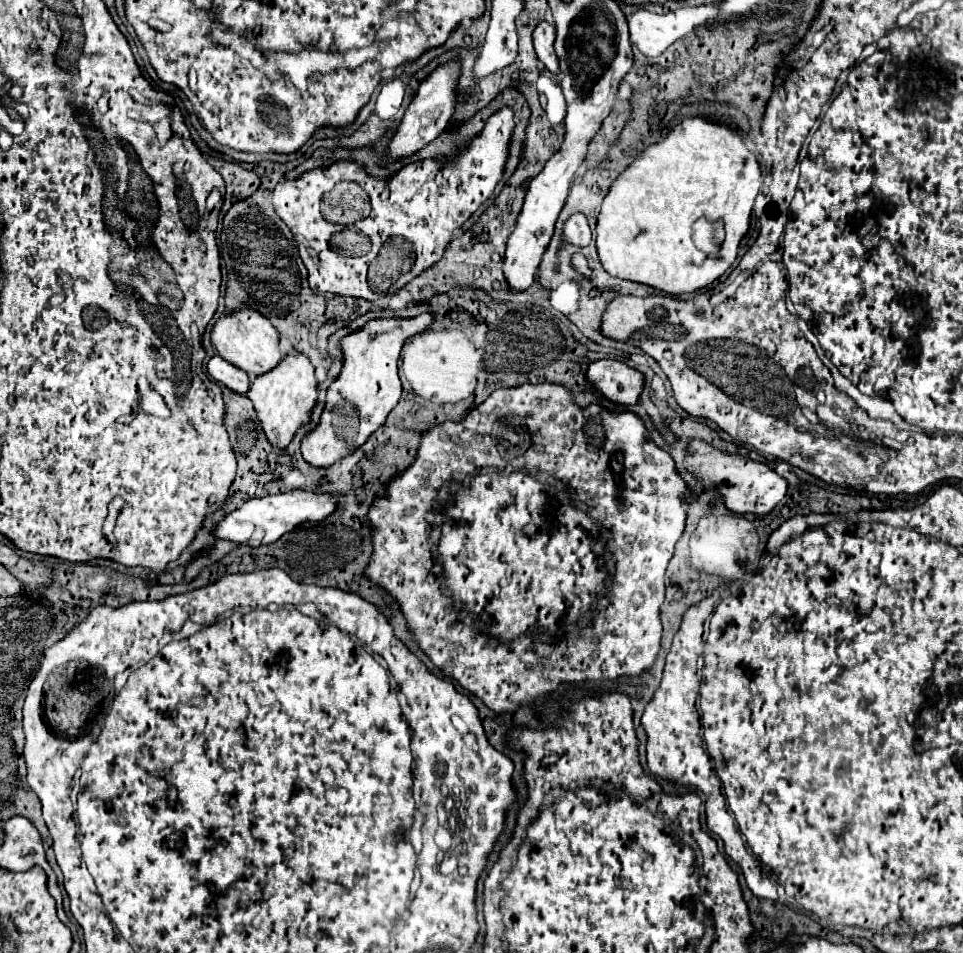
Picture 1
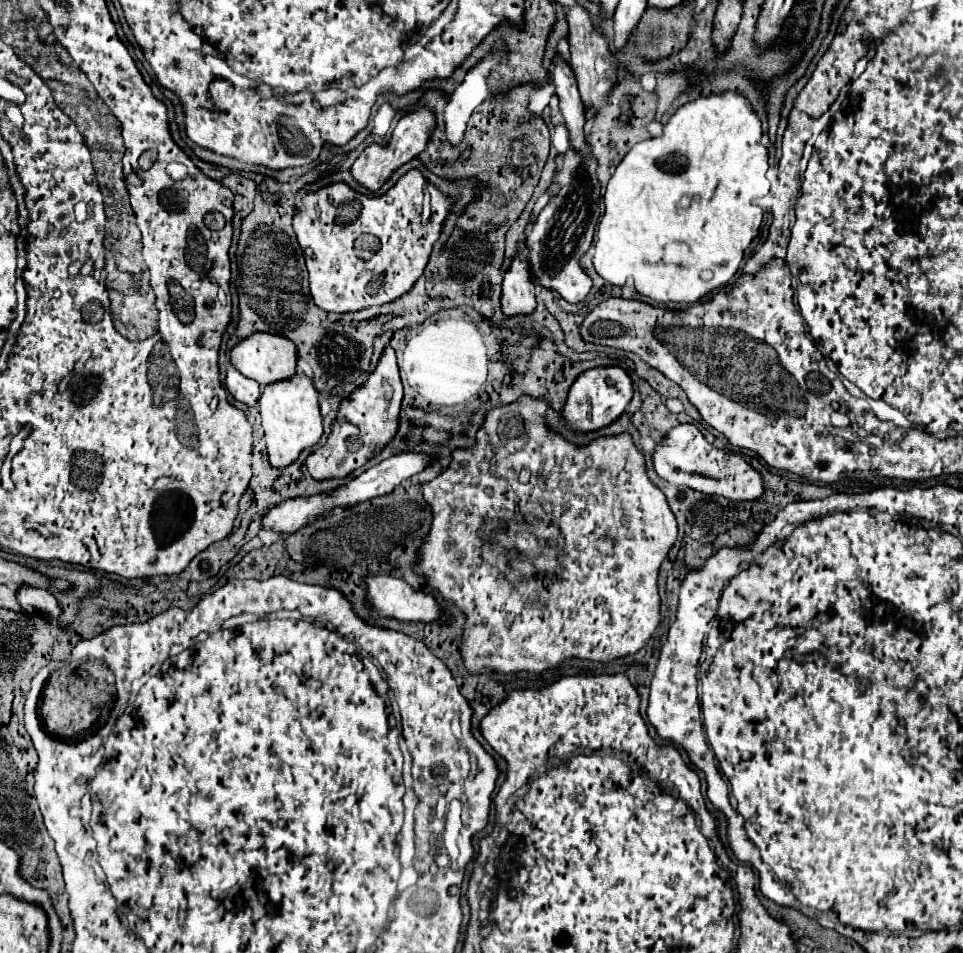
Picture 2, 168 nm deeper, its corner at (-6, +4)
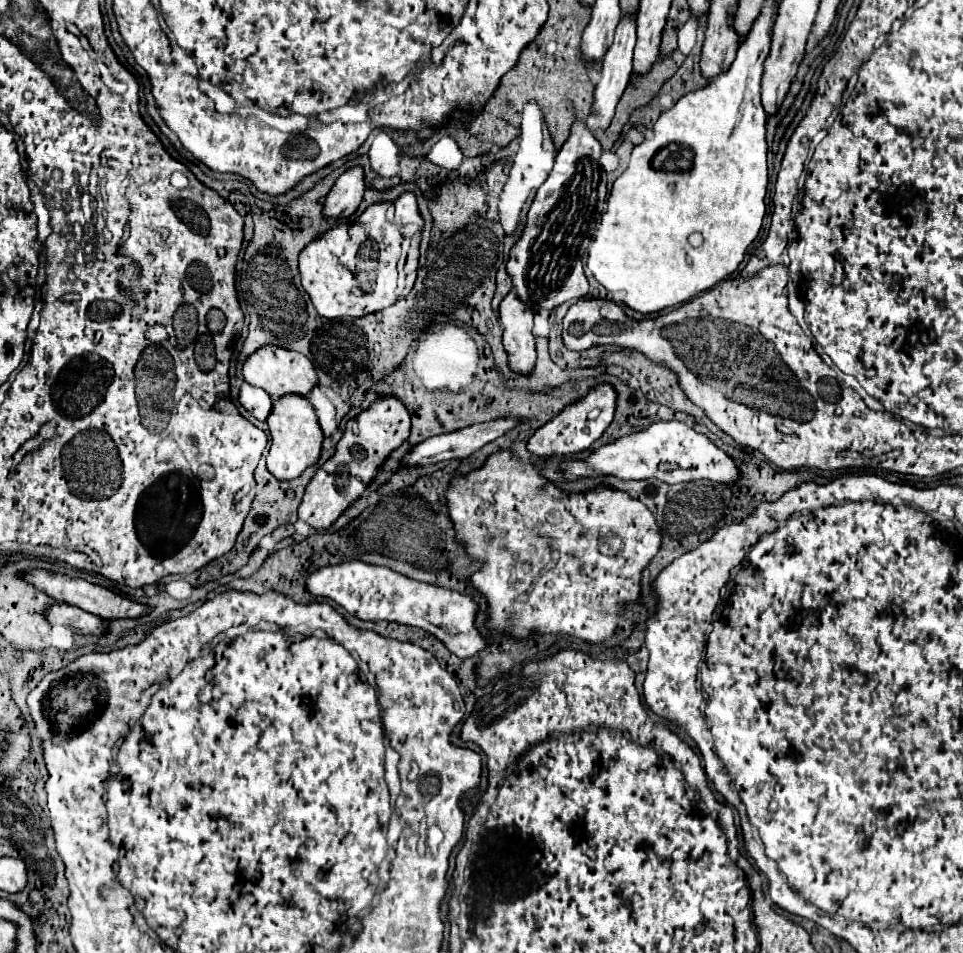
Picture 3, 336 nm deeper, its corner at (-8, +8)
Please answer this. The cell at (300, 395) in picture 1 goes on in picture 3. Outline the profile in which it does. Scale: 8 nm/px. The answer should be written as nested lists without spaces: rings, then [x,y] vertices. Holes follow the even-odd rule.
[[[286,395],[280,401],[274,401],[274,409],[266,423],[270,431],[270,451],[266,457],[266,469],[276,479],[292,481],[300,477],[306,467],[314,465],[320,459],[320,447],[324,435],[308,399],[298,395]]]

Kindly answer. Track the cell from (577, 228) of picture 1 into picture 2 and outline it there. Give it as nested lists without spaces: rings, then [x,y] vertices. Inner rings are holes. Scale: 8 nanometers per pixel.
[[[556,53],[552,59],[550,75],[556,87],[556,95],[560,97],[560,109],[566,127],[570,131],[570,149],[564,153],[560,175],[556,175],[552,181],[554,185],[550,191],[550,201],[534,217],[532,231],[526,233],[526,241],[528,241],[528,257],[532,263],[534,279],[546,289],[560,293],[560,297],[564,297],[566,301],[578,303],[584,301],[584,297],[592,287],[592,283],[588,283],[586,277],[582,275],[580,257],[588,251],[592,243],[592,235],[598,225],[598,217],[602,213],[602,199],[600,199],[600,183],[596,177],[596,161],[586,149],[584,105],[578,93],[576,77],[560,53]]]

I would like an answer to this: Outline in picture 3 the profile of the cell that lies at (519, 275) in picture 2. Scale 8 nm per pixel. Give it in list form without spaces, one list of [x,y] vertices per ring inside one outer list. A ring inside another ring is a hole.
[[[514,291],[504,297],[500,303],[500,323],[504,327],[502,343],[508,353],[508,367],[512,373],[530,375],[536,363],[534,349],[534,313],[526,309],[526,305],[516,299]]]

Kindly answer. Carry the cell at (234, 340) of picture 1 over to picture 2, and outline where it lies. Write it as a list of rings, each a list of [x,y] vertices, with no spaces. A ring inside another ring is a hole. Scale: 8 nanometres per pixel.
[[[256,331],[248,339],[242,339],[238,345],[232,347],[230,359],[232,359],[232,365],[244,377],[250,377],[250,379],[258,381],[260,385],[268,385],[268,383],[274,383],[280,379],[288,379],[296,373],[298,351],[296,351],[296,345],[292,341],[288,341],[288,337],[284,337],[284,335]]]

